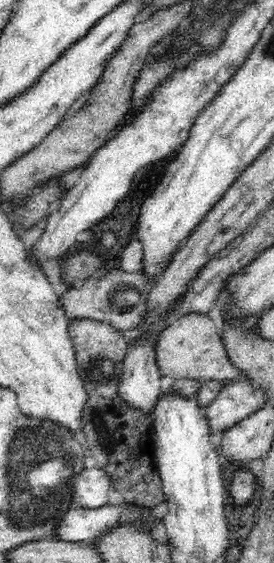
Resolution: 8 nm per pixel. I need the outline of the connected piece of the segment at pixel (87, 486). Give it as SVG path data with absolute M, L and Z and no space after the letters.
M101 469L80 471L79 479L69 479L73 489L73 502L76 507L97 509L107 506L107 495L111 487L116 488L115 480L109 472Z

